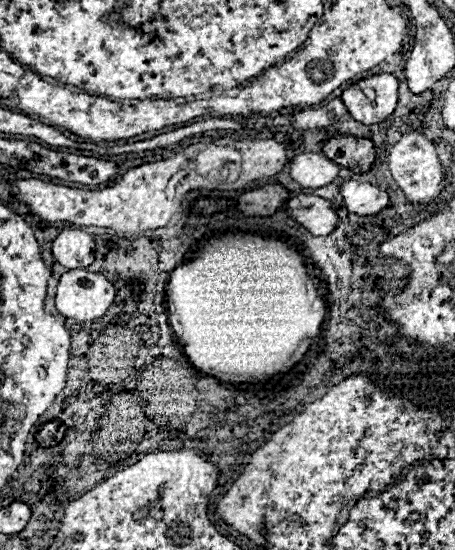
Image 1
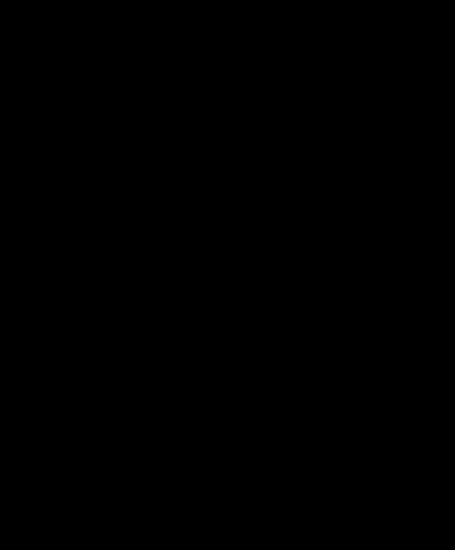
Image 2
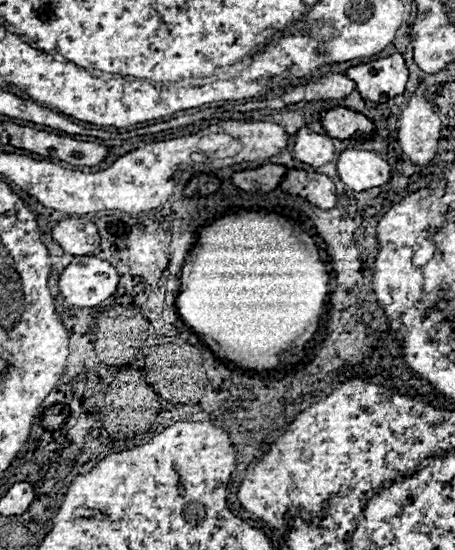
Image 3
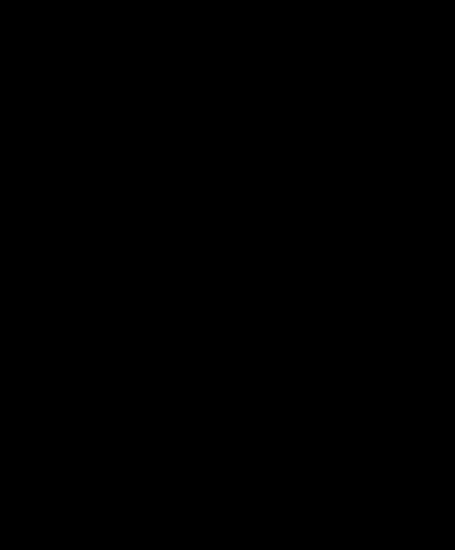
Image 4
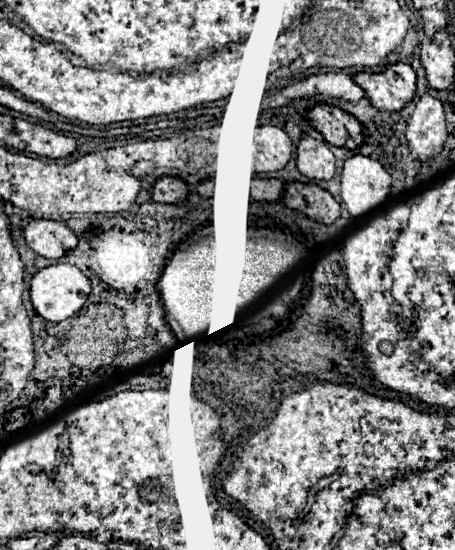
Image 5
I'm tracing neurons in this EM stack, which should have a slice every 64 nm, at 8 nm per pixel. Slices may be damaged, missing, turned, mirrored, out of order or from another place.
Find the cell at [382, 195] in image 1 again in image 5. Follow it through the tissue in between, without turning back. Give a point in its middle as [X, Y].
[365, 184]

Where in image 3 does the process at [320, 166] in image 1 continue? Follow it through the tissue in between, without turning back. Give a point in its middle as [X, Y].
[313, 150]

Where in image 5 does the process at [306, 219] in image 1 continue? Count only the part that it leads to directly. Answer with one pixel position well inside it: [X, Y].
[316, 204]

